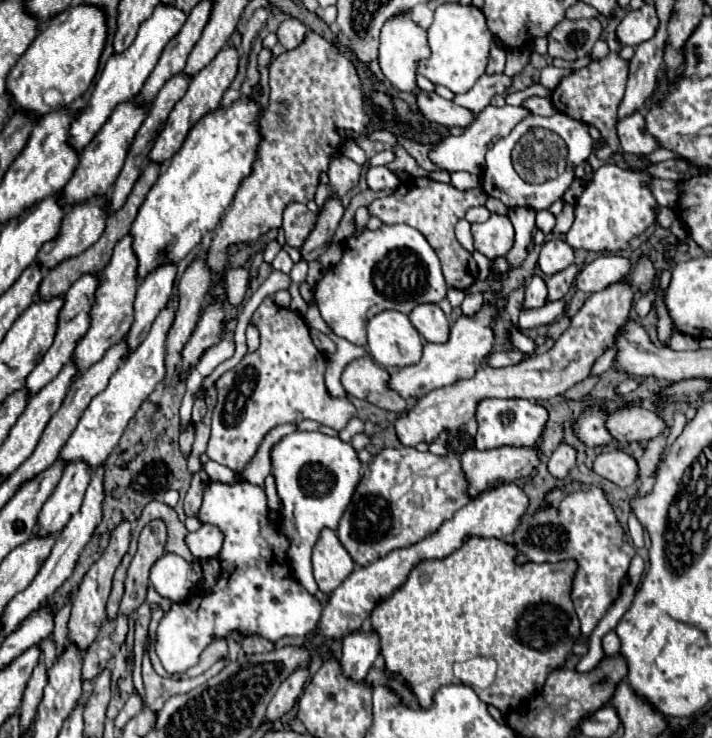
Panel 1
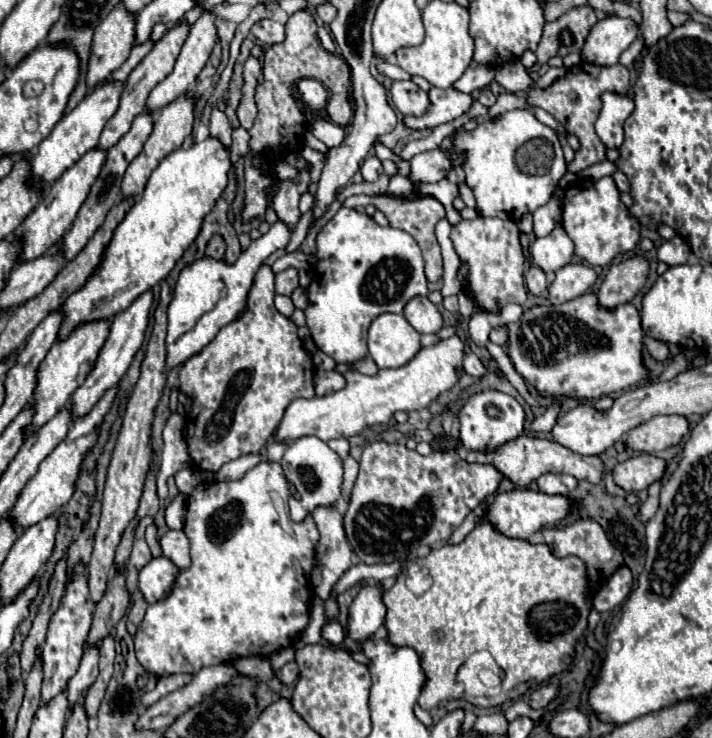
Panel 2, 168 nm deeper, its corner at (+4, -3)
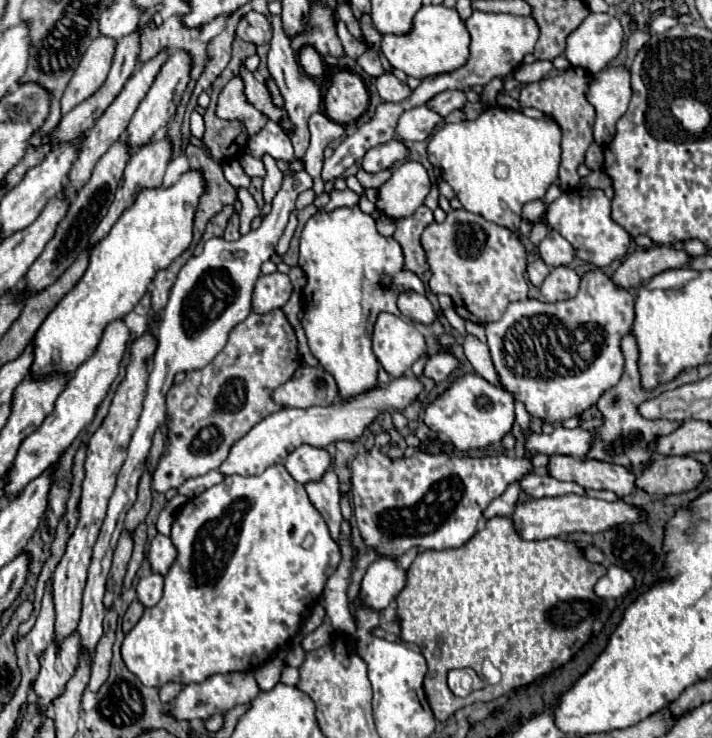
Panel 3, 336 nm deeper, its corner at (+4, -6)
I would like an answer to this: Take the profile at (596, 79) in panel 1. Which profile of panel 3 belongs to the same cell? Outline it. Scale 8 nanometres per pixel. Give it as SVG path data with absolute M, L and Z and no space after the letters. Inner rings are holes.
M568 67L564 73L556 75L556 77L548 77L548 79L540 79L536 83L526 83L520 91L520 105L522 107L534 107L540 109L544 115L552 117L558 127L562 129L562 163L560 163L560 189L562 191L570 191L576 189L580 183L580 175L578 175L578 165L582 165L586 161L586 151L588 147L594 143L592 137L592 129L594 129L594 107L588 103L586 99L586 91L592 83L592 75L582 69L582 67Z

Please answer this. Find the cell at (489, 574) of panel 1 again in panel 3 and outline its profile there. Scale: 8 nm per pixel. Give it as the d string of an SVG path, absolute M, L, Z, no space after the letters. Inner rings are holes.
M492 517L486 521L486 527L482 531L478 531L468 543L464 543L462 547L456 549L444 549L444 551L420 551L418 557L414 559L414 563L410 565L410 569L406 571L406 587L396 595L396 613L398 613L398 621L400 621L400 639L406 643L414 643L424 659L428 661L428 673L424 679L424 691L426 691L426 699L430 703L430 709L434 713L434 717L438 721L446 721L458 707L466 707L466 699L456 697L448 685L446 685L446 673L450 669L456 667L466 667L466 665L480 665L482 657L490 657L490 661L502 671L504 675L504 683L498 685L498 689L494 691L494 695L498 693L508 693L512 689L530 685L532 681L536 681L538 677L562 667L564 663L568 663L572 659L572 655L590 639L592 633L592 623L602 607L602 599L594 595L594 585L596 581L604 575L606 567L604 565L596 565L596 563L588 563L584 559L584 555L580 555L580 549L576 545L572 545L570 541L562 541L562 539L544 539L544 541L524 541L516 535L514 523L506 517Z

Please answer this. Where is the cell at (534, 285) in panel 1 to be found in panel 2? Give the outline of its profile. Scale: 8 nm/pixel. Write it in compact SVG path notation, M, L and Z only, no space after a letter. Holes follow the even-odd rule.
M536 264L530 266L530 270L524 274L524 278L526 278L526 286L528 286L528 290L530 290L534 296L542 294L542 292L548 288L546 274L544 274L542 268L538 268Z

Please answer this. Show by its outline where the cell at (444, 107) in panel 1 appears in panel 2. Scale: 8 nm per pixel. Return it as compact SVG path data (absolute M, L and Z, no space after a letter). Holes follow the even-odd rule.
M394 80L390 86L390 98L402 114L424 114L428 108L428 94L422 92L412 80Z

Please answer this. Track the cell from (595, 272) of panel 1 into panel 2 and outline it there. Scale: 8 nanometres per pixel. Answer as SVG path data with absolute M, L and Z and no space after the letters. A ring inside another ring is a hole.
M566 264L556 270L554 280L548 286L548 300L552 304L564 304L576 296L582 296L596 282L596 272L584 264Z

